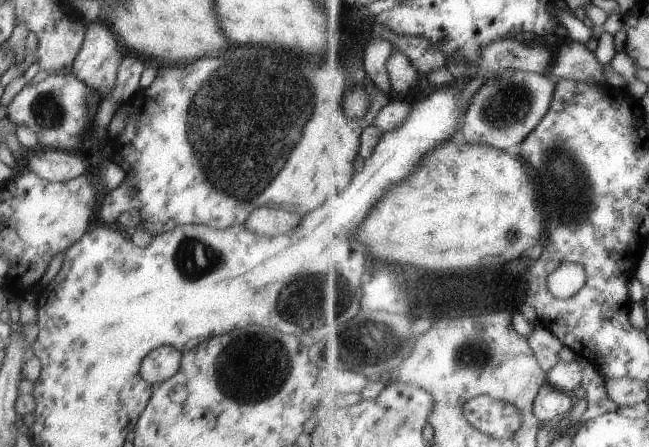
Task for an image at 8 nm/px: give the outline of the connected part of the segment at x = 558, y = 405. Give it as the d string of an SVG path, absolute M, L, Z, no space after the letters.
M546 383L536 399L536 416L546 425L552 425L554 418L562 413L570 414L574 408L572 394L558 390L551 384Z

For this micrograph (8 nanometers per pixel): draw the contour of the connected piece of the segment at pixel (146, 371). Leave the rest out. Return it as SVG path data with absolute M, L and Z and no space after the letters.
M172 345L156 347L142 359L140 376L152 385L164 382L180 370L182 355L181 349Z

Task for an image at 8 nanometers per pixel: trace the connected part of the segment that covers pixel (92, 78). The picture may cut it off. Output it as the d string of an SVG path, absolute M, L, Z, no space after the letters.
M87 23L87 31L73 62L72 72L101 98L110 98L124 54L118 50L118 37L106 23Z

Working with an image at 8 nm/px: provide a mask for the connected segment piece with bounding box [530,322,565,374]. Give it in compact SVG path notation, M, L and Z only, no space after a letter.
M542 322L534 330L534 334L530 337L532 348L536 352L536 358L540 360L544 370L550 374L561 361L558 353L564 348L564 342L560 340L552 330L548 329Z

